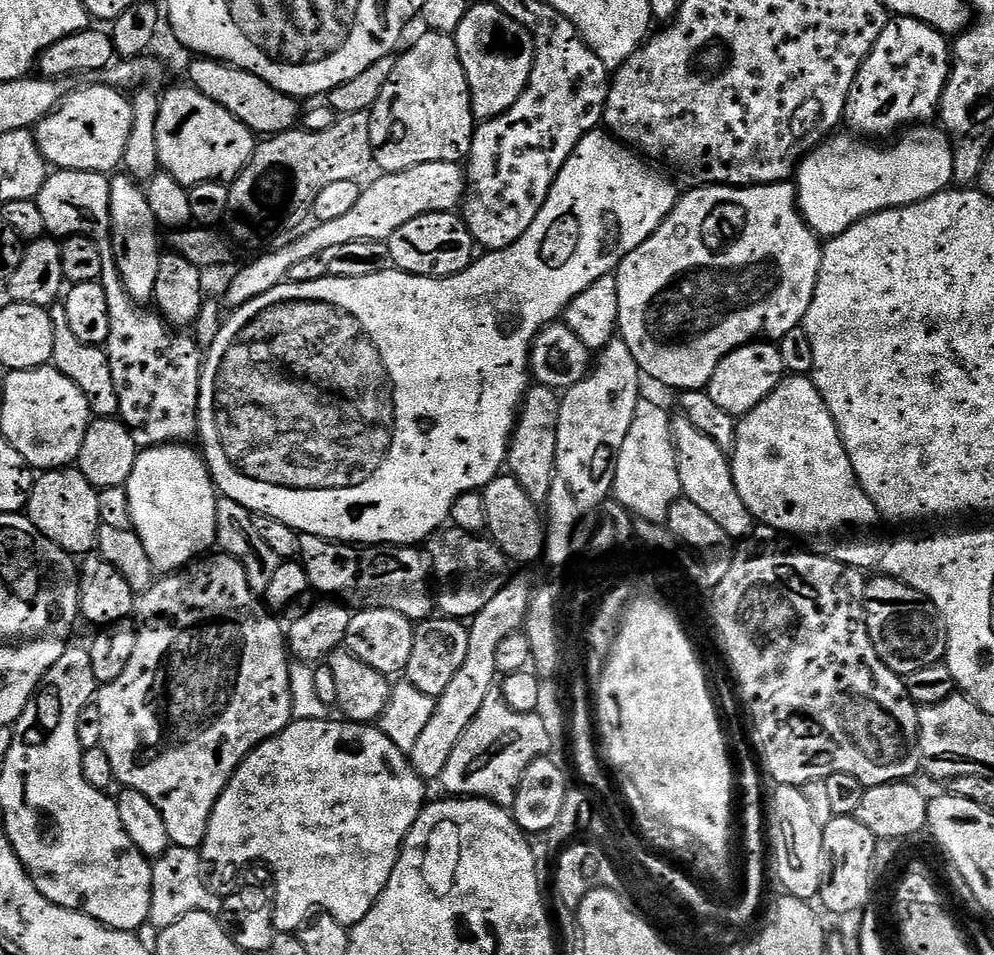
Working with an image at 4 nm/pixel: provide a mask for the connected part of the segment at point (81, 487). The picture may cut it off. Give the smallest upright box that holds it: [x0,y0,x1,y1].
[26,467,101,558]

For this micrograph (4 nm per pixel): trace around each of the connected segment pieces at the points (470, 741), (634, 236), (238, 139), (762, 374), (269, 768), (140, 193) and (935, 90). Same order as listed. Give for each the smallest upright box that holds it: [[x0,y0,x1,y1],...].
[[442,690,552,809],[198,131,678,546],[158,88,258,186],[706,342,786,418],[206,718,429,932],[110,174,162,302],[843,16,951,138]]

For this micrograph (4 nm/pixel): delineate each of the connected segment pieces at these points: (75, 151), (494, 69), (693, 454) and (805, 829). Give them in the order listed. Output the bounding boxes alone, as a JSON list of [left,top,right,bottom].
[[34,82,131,174],[454,3,536,121],[672,416,754,542],[766,784,824,902]]

